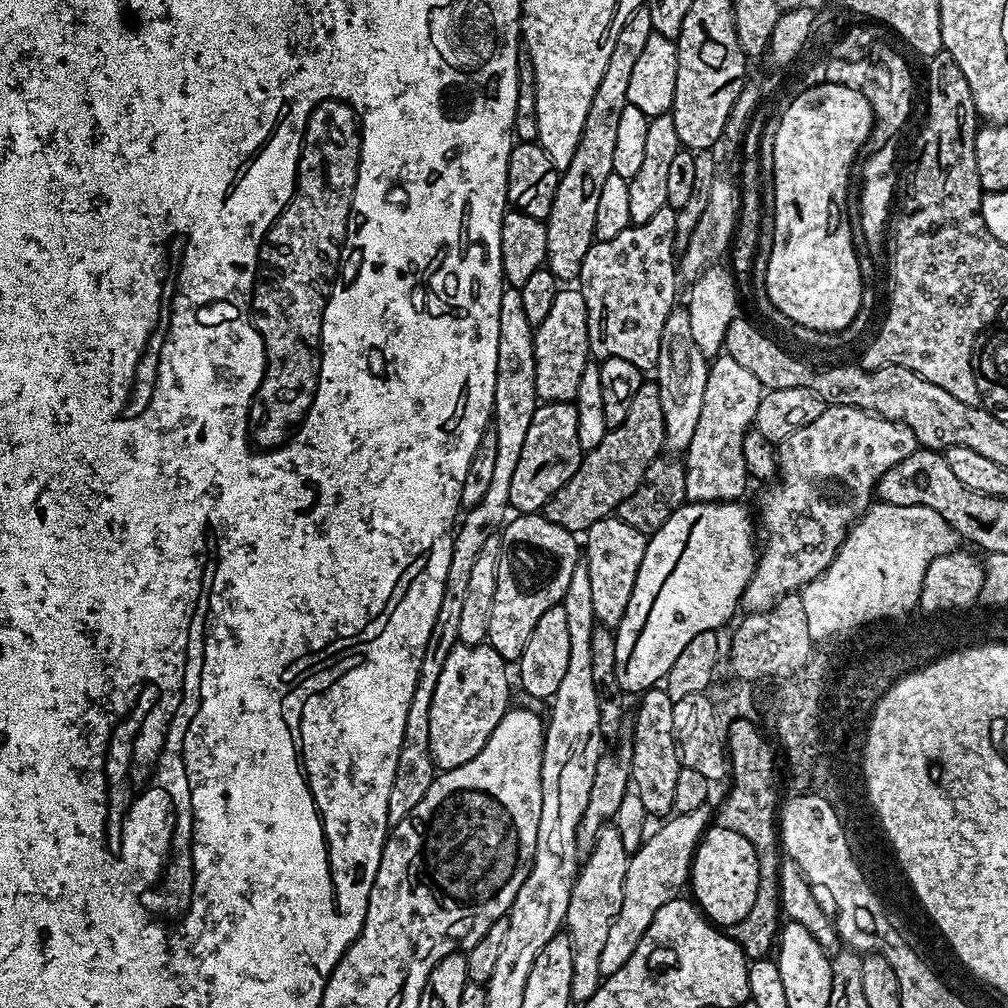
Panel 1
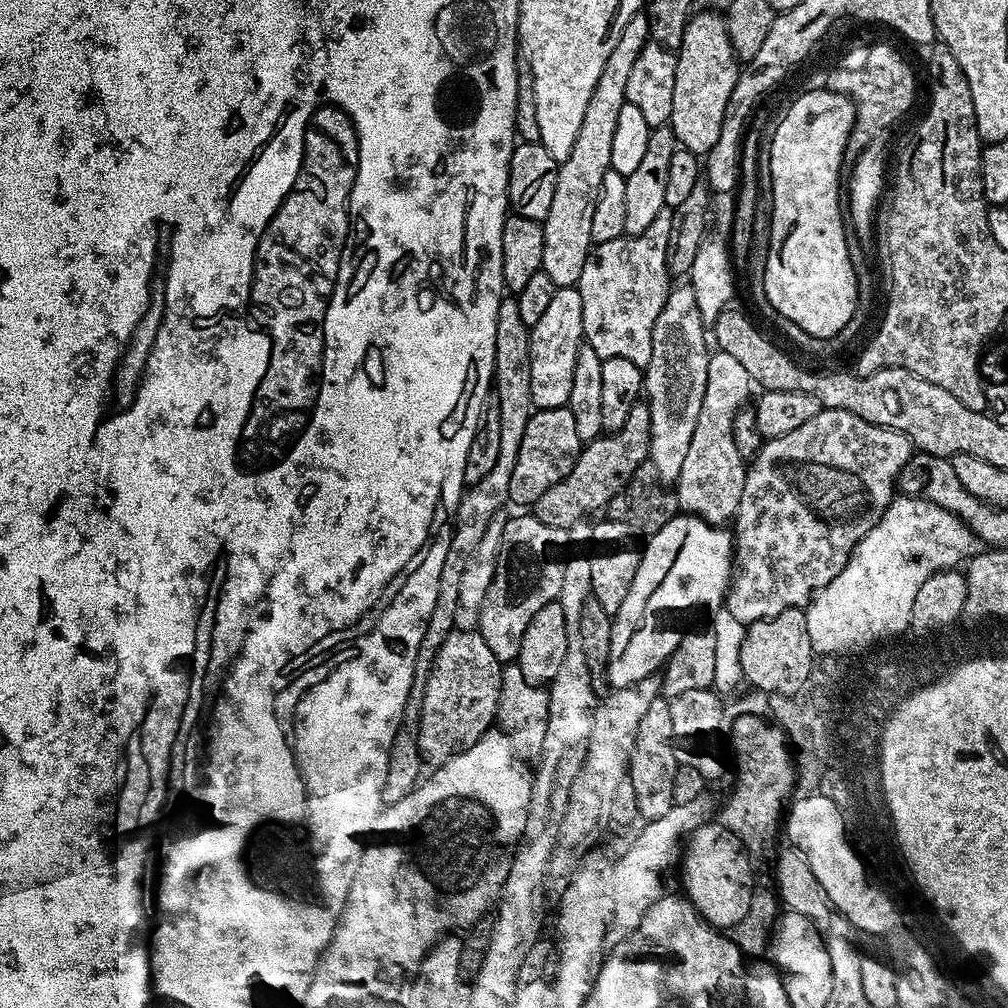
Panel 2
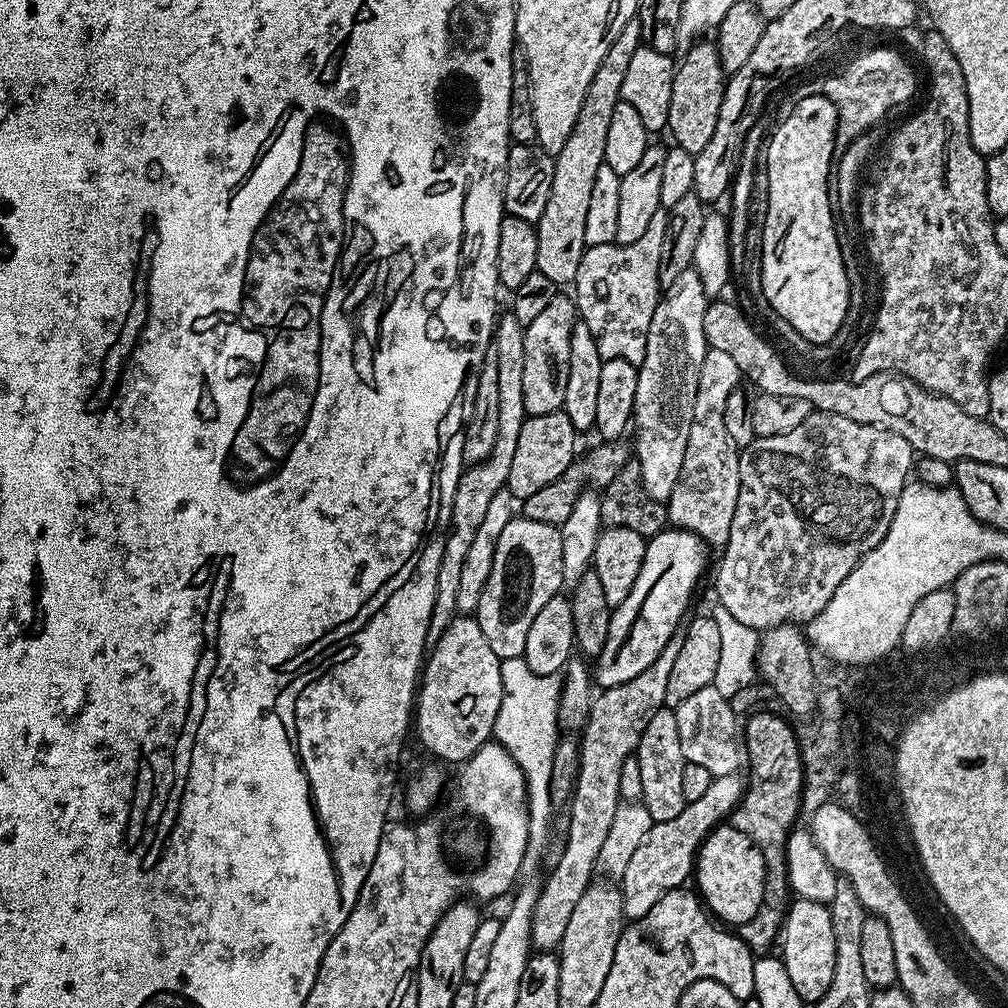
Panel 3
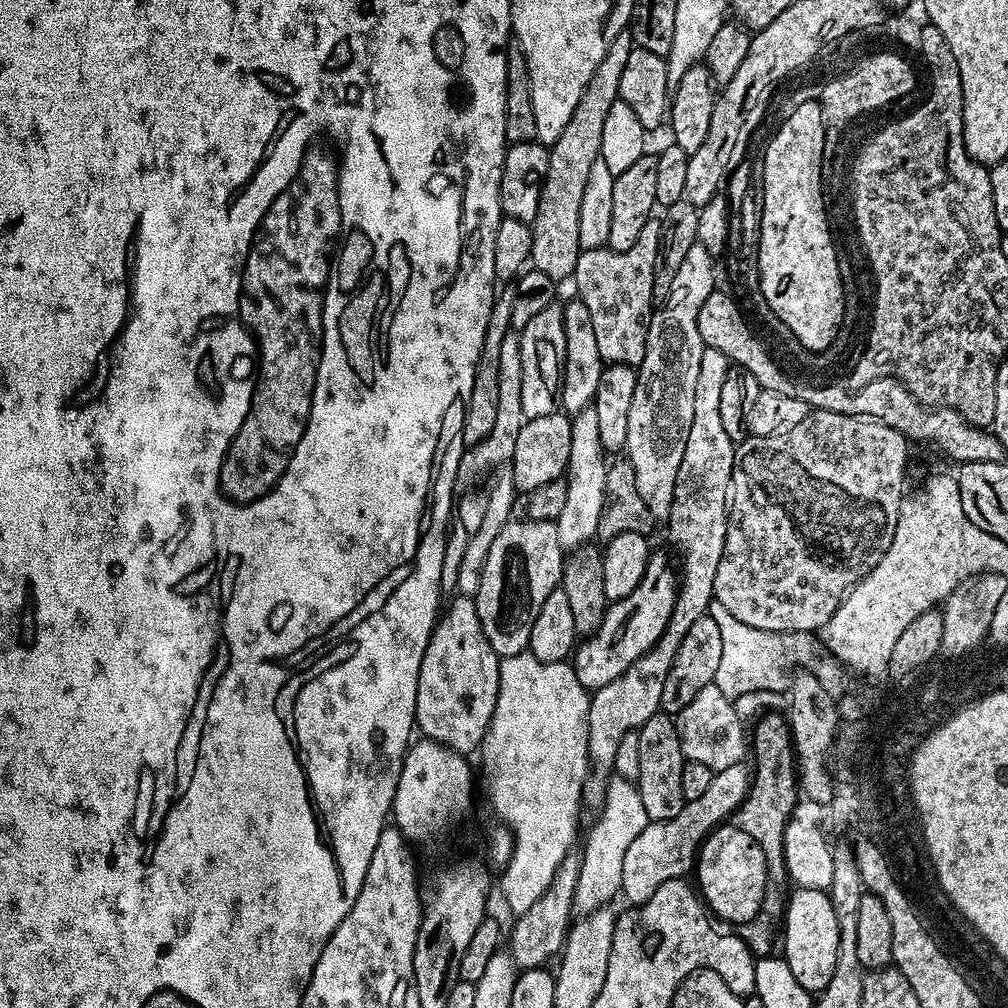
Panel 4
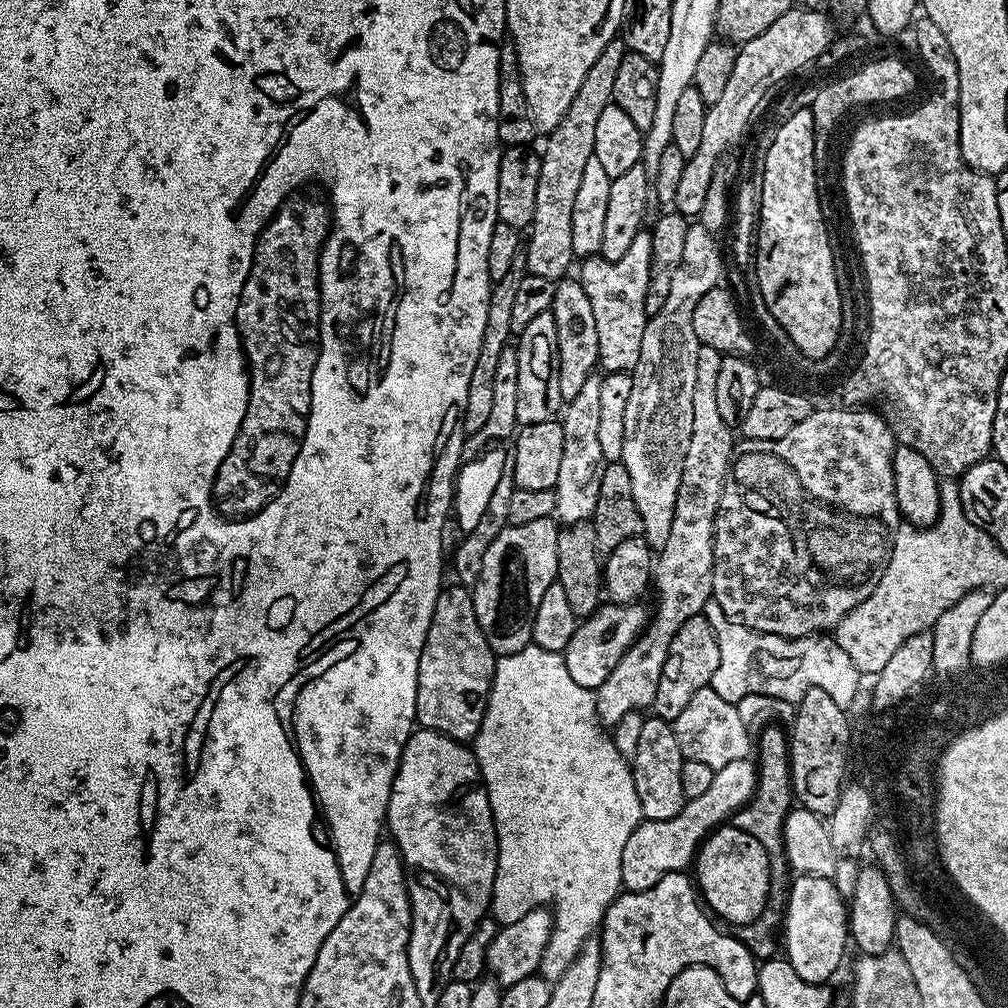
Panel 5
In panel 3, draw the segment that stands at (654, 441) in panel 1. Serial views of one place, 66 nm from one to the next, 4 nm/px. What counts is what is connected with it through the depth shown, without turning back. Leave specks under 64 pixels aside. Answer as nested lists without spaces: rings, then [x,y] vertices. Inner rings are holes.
[[[623,439],[610,440],[597,443],[597,448],[592,448],[588,453],[581,455],[573,460],[571,466],[566,469],[554,482],[542,486],[542,490],[537,490],[535,494],[530,494],[530,498],[522,501],[523,519],[530,522],[546,522],[557,526],[566,522],[570,518],[570,510],[574,510],[574,502],[585,490],[596,489],[603,490],[610,482],[614,482],[621,475],[620,472],[630,464],[630,448],[624,445]],[[584,456],[584,457],[583,457]],[[593,484],[593,485],[592,485]]]

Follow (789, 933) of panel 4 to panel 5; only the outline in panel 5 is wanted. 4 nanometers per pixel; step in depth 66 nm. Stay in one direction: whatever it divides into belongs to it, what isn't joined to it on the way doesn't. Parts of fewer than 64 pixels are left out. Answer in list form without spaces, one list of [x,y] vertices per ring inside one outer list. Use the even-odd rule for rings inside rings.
[[[797,875],[788,891],[788,910],[782,933],[782,944],[790,966],[807,984],[829,983],[828,979],[844,960],[844,947],[849,947],[849,905],[836,885],[826,876]],[[788,948],[788,952],[787,952]]]

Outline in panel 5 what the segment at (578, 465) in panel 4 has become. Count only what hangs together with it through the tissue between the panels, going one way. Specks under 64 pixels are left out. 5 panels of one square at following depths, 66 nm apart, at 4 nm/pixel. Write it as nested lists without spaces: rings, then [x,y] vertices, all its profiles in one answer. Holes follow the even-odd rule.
[[[593,374],[586,378],[586,386],[581,386],[575,398],[563,405],[559,417],[562,426],[562,463],[558,466],[555,519],[561,525],[577,524],[591,520],[594,506],[598,506],[598,486],[602,479],[600,471],[606,467],[602,446],[598,443],[598,417],[600,376]]]

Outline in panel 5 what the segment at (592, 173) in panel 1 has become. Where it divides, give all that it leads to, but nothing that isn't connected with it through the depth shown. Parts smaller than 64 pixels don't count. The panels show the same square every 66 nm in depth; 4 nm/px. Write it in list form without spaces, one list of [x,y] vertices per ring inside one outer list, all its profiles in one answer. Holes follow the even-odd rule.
[[[617,38],[606,42],[602,54],[594,66],[586,73],[570,110],[562,114],[562,122],[553,132],[547,133],[548,140],[540,152],[542,174],[538,174],[538,194],[534,198],[534,218],[530,225],[532,237],[526,240],[526,268],[531,275],[538,278],[550,278],[557,282],[569,275],[568,267],[574,263],[570,241],[570,213],[574,210],[574,197],[578,195],[578,181],[582,179],[582,170],[590,162],[594,150],[594,126],[602,110],[612,103],[614,78],[618,75],[618,66],[625,54],[623,39]]]

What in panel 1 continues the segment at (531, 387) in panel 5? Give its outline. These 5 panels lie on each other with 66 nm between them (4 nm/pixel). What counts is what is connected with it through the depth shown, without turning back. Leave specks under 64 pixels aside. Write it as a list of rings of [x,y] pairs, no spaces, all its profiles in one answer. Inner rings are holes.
[[[561,287],[546,318],[534,328],[534,386],[537,397],[544,402],[575,401],[582,370],[586,370],[589,362],[586,298],[579,287]]]

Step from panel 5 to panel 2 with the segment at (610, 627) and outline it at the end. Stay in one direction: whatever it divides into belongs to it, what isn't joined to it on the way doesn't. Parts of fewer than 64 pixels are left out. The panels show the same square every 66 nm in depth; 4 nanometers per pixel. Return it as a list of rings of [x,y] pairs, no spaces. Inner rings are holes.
[[[678,514],[666,522],[662,530],[647,537],[645,544],[648,545],[643,545],[638,574],[634,574],[634,582],[630,582],[630,594],[626,594],[626,602],[622,602],[612,617],[610,662],[606,677],[612,688],[625,688],[634,682],[642,682],[642,678],[657,675],[674,654],[682,635],[680,620],[676,616],[684,616],[695,608],[719,609],[725,603],[728,585],[732,583],[734,536],[727,527],[708,524],[697,516]]]

